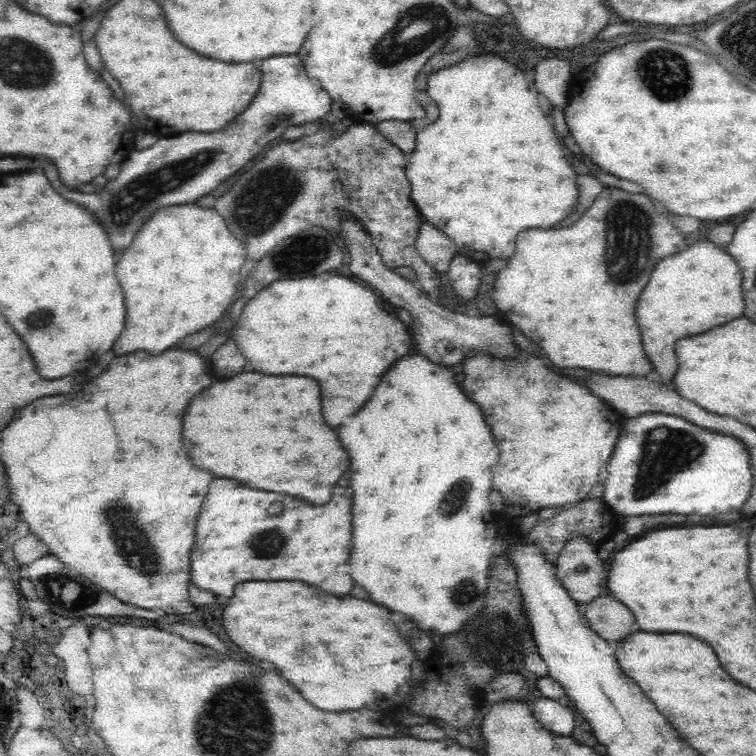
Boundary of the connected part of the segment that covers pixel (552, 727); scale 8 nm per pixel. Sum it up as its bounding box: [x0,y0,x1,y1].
[532,698,576,736]

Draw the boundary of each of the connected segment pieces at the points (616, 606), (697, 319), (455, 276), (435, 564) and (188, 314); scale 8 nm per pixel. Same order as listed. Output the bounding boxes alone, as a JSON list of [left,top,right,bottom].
[[583,597,636,644],[636,240,746,380],[447,255,481,302],[338,350,500,634],[112,204,244,356]]

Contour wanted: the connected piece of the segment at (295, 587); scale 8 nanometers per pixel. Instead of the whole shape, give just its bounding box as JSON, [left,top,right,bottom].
[222,582,414,712]

